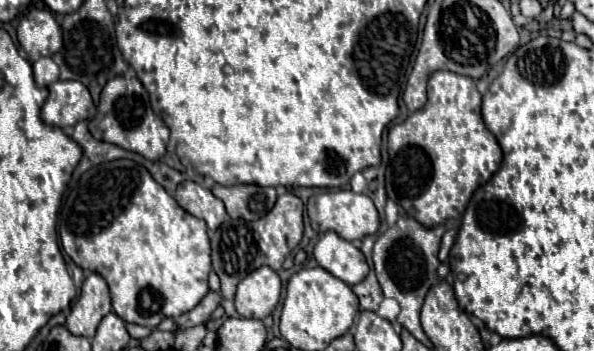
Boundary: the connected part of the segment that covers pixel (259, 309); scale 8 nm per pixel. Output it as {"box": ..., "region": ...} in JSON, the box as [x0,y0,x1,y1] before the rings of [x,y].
{"box":[235,267,279,319],"region":[[[259,267],[237,285],[235,309],[241,317],[263,319],[277,307],[279,293],[279,275],[269,267]]]}

